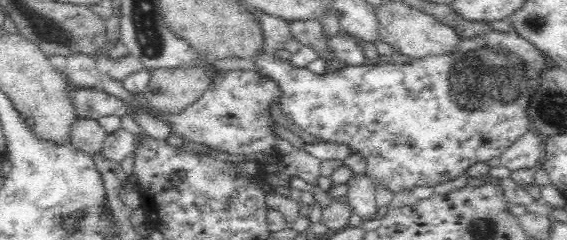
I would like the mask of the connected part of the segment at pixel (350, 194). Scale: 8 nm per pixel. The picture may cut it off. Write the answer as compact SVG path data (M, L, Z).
M363 173L353 174L353 177L349 178L346 196L349 198L347 205L353 214L364 220L374 218L378 209L375 190L372 179Z

